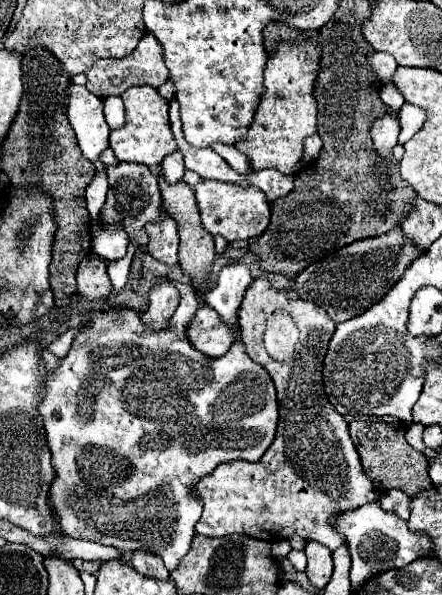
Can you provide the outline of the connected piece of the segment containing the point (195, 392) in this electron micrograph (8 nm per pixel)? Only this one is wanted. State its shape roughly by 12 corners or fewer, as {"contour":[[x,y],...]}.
{"contour":[[93,312],[39,402],[59,530],[169,572],[277,428],[235,342]]}

